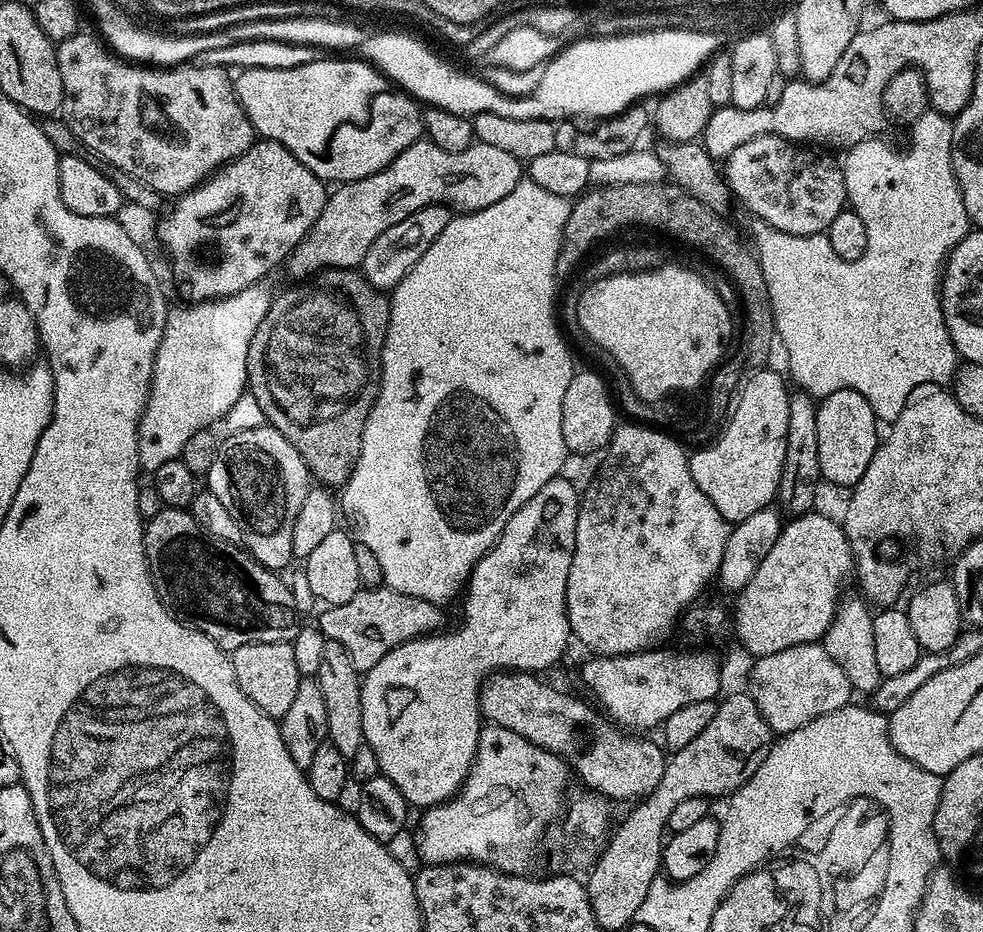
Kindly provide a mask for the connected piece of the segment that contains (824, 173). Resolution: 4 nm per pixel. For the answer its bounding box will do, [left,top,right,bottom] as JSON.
[722,136,850,235]

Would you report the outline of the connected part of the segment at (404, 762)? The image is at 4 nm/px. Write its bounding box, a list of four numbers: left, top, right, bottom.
[360,475,581,810]

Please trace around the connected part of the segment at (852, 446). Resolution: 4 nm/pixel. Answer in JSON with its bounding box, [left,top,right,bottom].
[816,390,882,490]

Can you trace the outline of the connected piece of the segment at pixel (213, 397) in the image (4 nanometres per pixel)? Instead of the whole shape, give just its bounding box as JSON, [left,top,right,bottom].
[140,283,274,473]

